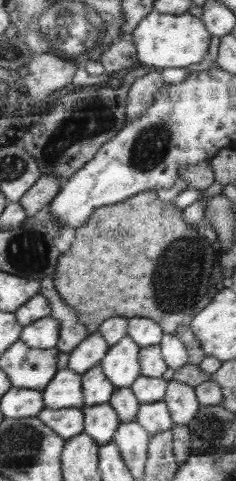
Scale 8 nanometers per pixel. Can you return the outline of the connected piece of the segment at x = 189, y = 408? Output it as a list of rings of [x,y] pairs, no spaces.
[[[173,380],[168,382],[164,402],[168,405],[175,424],[189,424],[189,421],[195,418],[200,407],[195,389],[183,382],[175,382]]]

